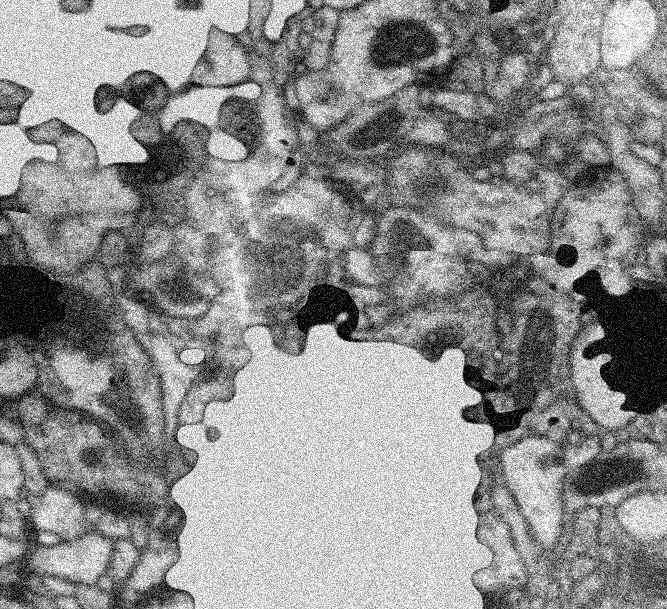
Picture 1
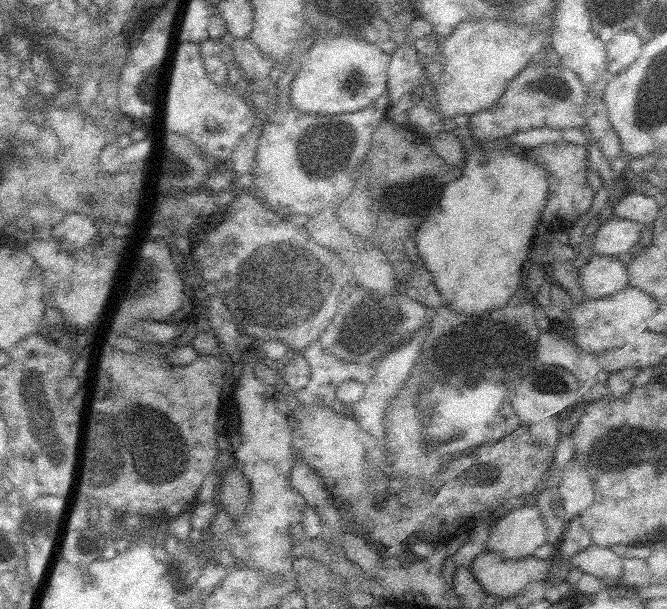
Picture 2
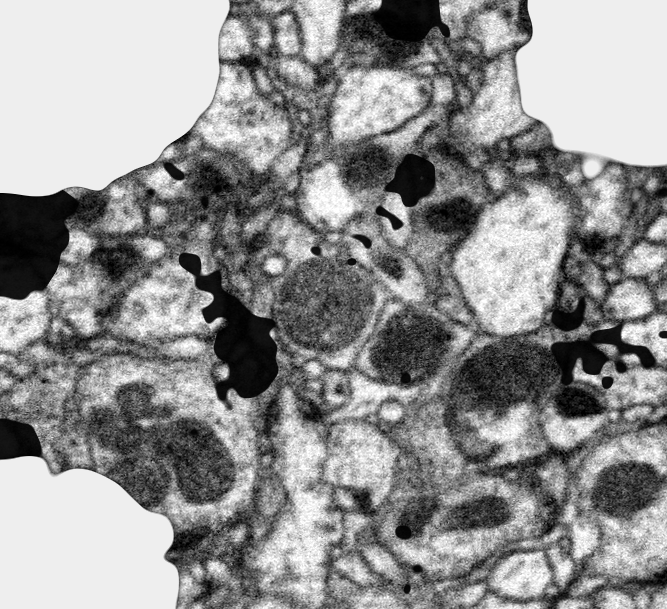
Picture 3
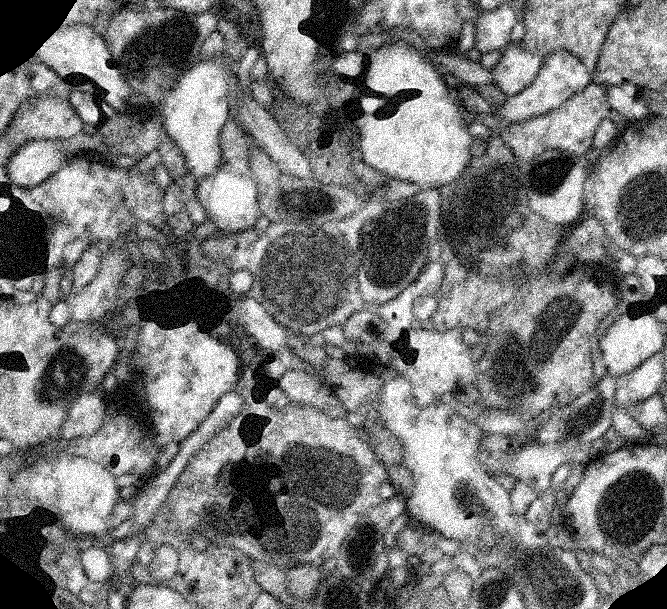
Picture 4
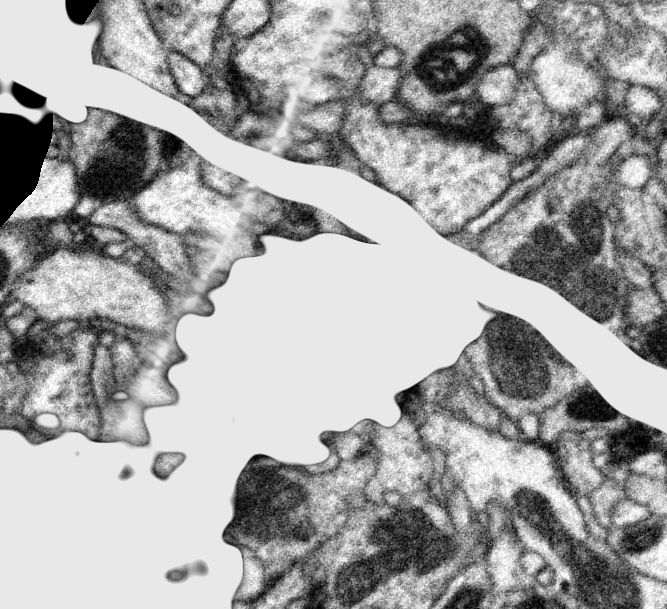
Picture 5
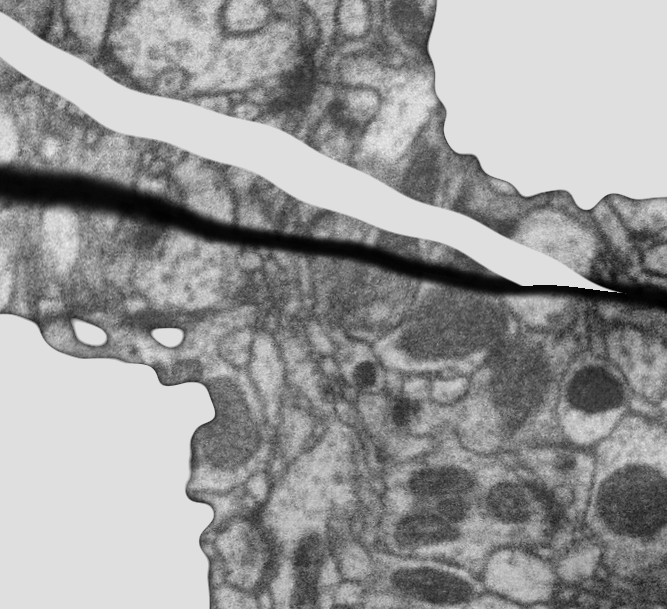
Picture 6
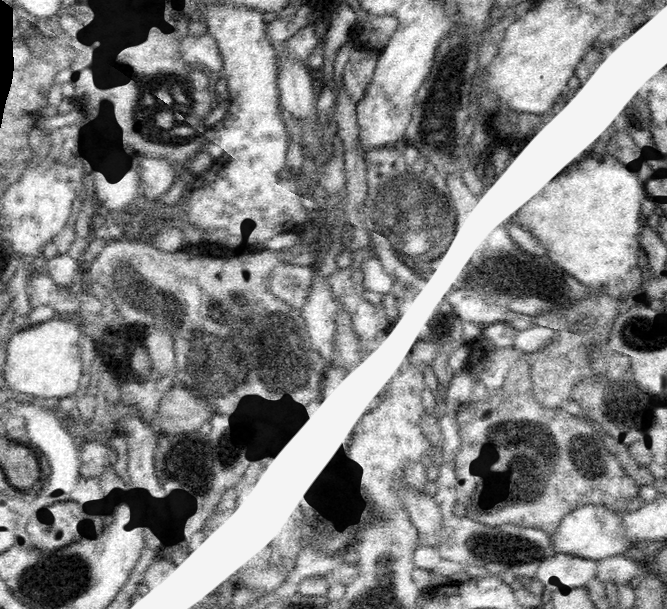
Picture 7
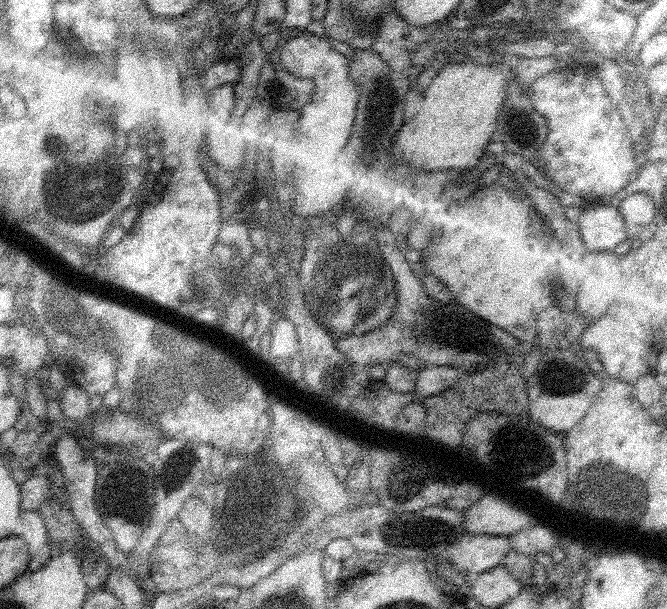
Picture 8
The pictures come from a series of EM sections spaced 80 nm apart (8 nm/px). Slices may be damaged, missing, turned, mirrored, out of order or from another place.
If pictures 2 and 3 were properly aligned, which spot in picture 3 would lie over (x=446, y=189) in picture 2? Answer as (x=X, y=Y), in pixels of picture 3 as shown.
(x=481, y=210)

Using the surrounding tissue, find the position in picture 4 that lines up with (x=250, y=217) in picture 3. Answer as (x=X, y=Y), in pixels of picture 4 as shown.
(x=188, y=267)

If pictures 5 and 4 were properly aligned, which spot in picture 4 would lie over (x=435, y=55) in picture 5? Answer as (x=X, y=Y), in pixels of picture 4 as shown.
(x=56, y=359)

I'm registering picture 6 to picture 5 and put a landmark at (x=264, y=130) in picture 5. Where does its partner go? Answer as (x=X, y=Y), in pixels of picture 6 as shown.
(x=327, y=107)

